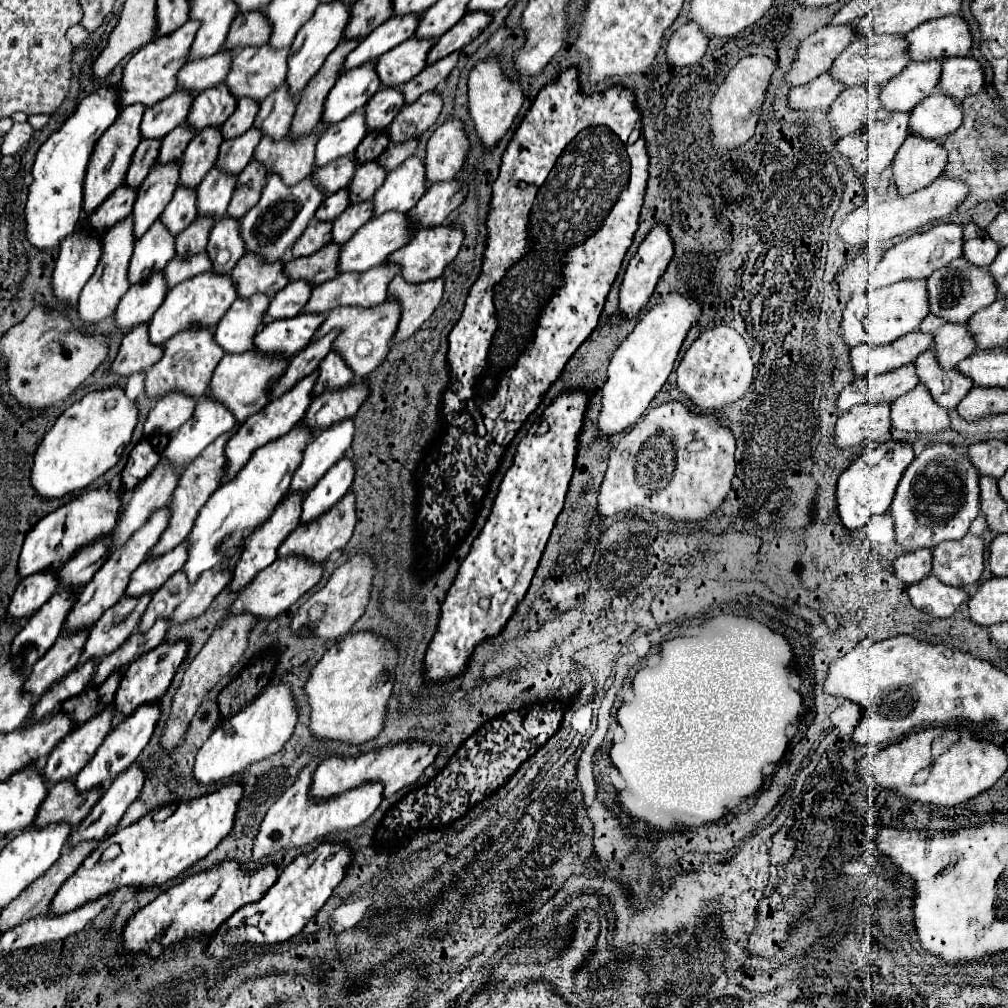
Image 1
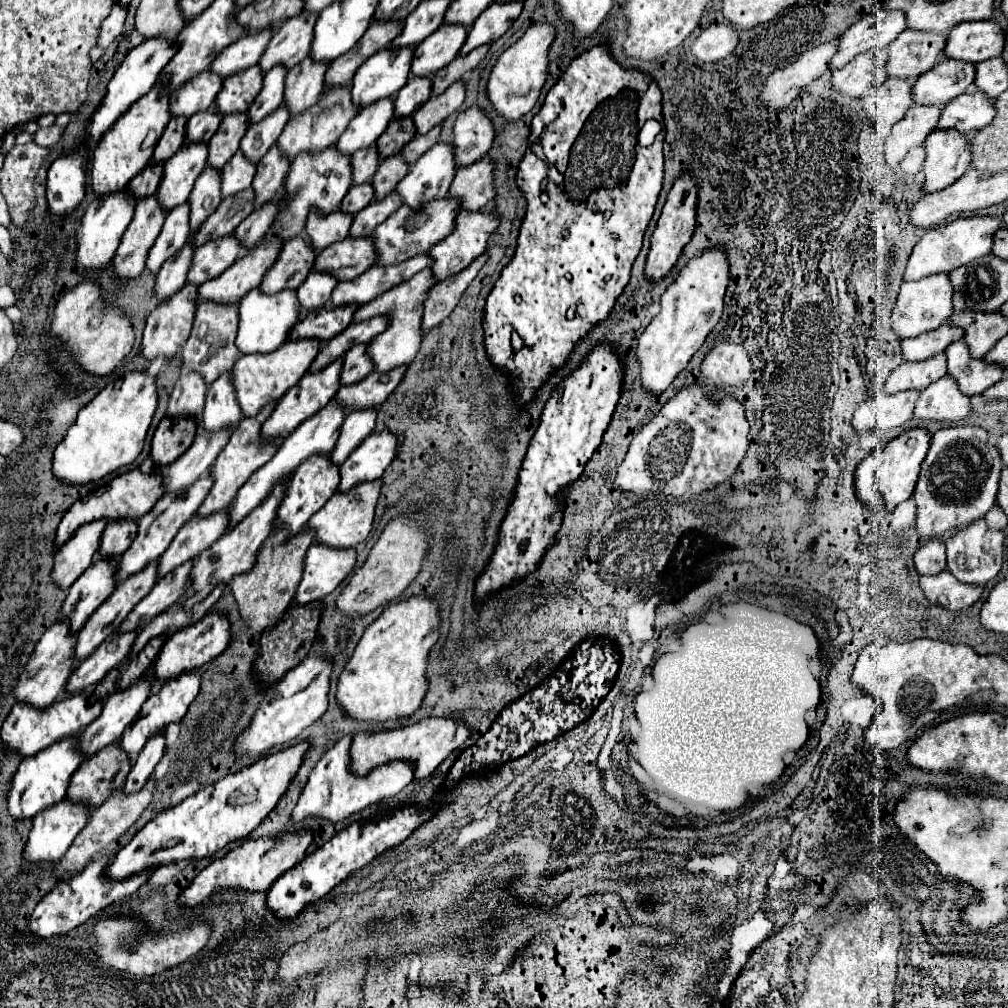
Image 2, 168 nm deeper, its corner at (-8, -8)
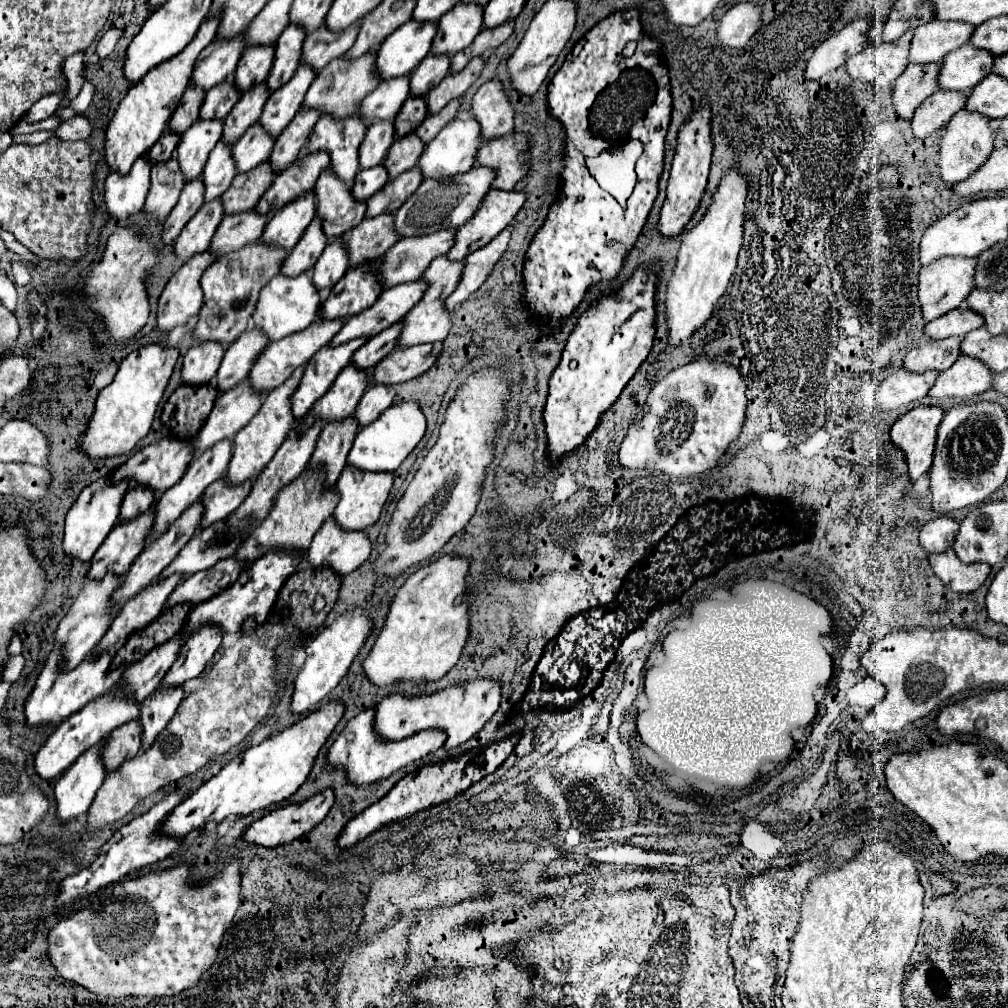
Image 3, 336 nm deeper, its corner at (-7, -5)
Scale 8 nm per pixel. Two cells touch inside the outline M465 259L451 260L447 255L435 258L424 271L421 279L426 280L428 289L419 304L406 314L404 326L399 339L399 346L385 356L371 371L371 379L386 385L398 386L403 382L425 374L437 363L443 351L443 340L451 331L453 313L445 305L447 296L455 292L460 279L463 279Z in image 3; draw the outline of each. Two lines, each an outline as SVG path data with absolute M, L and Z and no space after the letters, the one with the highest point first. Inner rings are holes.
M447 255L435 258L424 271L421 279L426 280L428 289L419 304L406 314L404 326L399 339L400 347L416 346L425 343L443 342L451 331L453 313L445 305L447 296L455 292L460 279L463 279L465 259L451 260Z
M443 342L425 343L392 350L371 371L371 379L386 385L398 386L403 382L425 374L437 363Z

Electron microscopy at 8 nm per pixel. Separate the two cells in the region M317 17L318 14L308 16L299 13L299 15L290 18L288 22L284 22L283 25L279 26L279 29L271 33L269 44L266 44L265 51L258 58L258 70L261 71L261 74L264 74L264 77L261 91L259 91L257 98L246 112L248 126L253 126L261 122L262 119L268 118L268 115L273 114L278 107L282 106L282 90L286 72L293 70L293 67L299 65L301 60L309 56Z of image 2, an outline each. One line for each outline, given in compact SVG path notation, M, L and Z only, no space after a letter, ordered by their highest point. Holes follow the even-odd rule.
M299 13L271 33L269 44L258 58L261 74L268 74L269 70L278 66L289 72L309 56L317 17L318 14L308 16Z
M282 66L273 67L268 74L264 74L261 91L246 112L248 126L253 126L268 118L275 110L282 106L282 90L286 70Z

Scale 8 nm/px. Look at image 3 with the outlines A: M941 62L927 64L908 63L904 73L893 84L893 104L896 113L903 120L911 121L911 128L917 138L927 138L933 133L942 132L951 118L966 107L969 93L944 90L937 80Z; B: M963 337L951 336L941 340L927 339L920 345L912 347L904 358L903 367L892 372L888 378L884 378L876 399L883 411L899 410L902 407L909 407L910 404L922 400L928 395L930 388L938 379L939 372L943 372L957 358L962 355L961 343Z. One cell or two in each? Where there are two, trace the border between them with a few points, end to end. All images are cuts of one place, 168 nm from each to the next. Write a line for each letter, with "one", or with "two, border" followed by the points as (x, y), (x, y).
A: two, border (940, 89), (938, 88), (932, 93), (914, 111), (911, 121)
B: two, border (903, 367), (919, 372), (926, 369), (935, 369), (938, 373)

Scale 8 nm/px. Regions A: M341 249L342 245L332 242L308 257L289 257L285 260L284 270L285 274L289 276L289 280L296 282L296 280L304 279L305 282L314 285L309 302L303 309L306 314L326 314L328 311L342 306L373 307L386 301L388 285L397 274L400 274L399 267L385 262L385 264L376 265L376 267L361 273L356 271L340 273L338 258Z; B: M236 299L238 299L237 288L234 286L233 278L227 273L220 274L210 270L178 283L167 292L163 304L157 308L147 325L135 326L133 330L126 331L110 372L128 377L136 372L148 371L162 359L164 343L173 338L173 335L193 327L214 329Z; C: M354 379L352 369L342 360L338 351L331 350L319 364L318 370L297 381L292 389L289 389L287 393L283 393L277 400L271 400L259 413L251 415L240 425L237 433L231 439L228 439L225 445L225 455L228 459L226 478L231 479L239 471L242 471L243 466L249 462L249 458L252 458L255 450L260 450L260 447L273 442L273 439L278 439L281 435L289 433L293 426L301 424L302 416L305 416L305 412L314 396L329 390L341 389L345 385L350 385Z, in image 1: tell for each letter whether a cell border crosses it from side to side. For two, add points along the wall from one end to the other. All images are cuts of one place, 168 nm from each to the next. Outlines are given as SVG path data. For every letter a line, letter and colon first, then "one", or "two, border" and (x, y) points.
A: two, border (340, 273), (327, 280), (314, 286)
B: two, border (147, 325), (149, 339), (155, 345), (162, 347)
C: two, border (318, 369), (318, 376), (311, 392), (313, 396)

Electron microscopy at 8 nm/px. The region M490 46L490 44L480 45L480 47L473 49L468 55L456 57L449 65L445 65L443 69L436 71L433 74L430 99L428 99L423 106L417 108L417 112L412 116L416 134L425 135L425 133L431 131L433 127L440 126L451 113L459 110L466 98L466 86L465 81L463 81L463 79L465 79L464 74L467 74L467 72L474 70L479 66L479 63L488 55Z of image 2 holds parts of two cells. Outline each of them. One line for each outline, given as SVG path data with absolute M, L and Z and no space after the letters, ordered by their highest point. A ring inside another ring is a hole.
M490 44L480 45L471 51L468 55L458 56L453 59L449 65L436 71L432 76L432 90L430 96L439 96L453 83L465 79L467 72L476 69L479 63L484 60L490 51Z
M459 80L451 84L441 95L430 96L412 116L416 134L425 135L433 127L440 126L451 113L458 111L466 98L465 89L465 81Z

